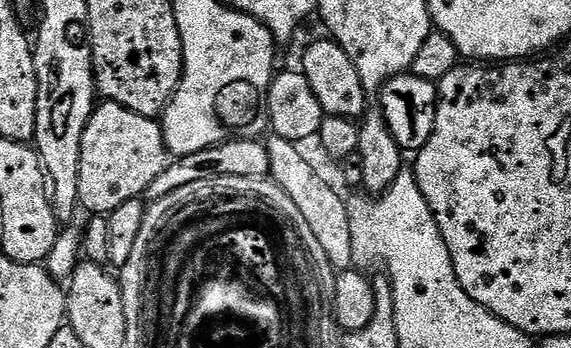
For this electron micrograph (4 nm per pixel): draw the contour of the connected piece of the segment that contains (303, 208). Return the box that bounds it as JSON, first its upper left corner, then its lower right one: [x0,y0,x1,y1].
[264,134,356,272]

